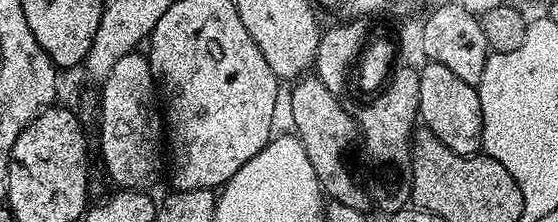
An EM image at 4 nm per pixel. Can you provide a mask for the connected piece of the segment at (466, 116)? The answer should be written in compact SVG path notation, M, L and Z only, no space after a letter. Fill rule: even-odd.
M426 61L424 65L420 67L419 76L420 121L428 130L435 132L451 152L478 153L482 149L483 108L479 104L477 87L459 80L459 76L455 76L451 68L443 68L443 64Z

